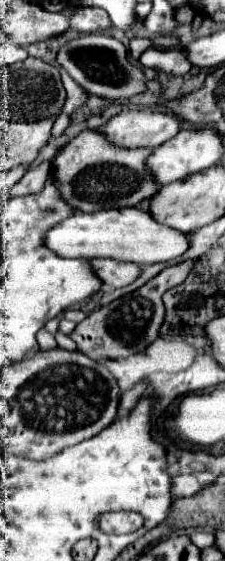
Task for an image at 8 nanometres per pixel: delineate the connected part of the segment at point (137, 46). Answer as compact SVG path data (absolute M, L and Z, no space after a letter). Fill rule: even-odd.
M131 39L131 59L139 59L141 57L141 53L147 49L151 45L151 41L149 39Z

